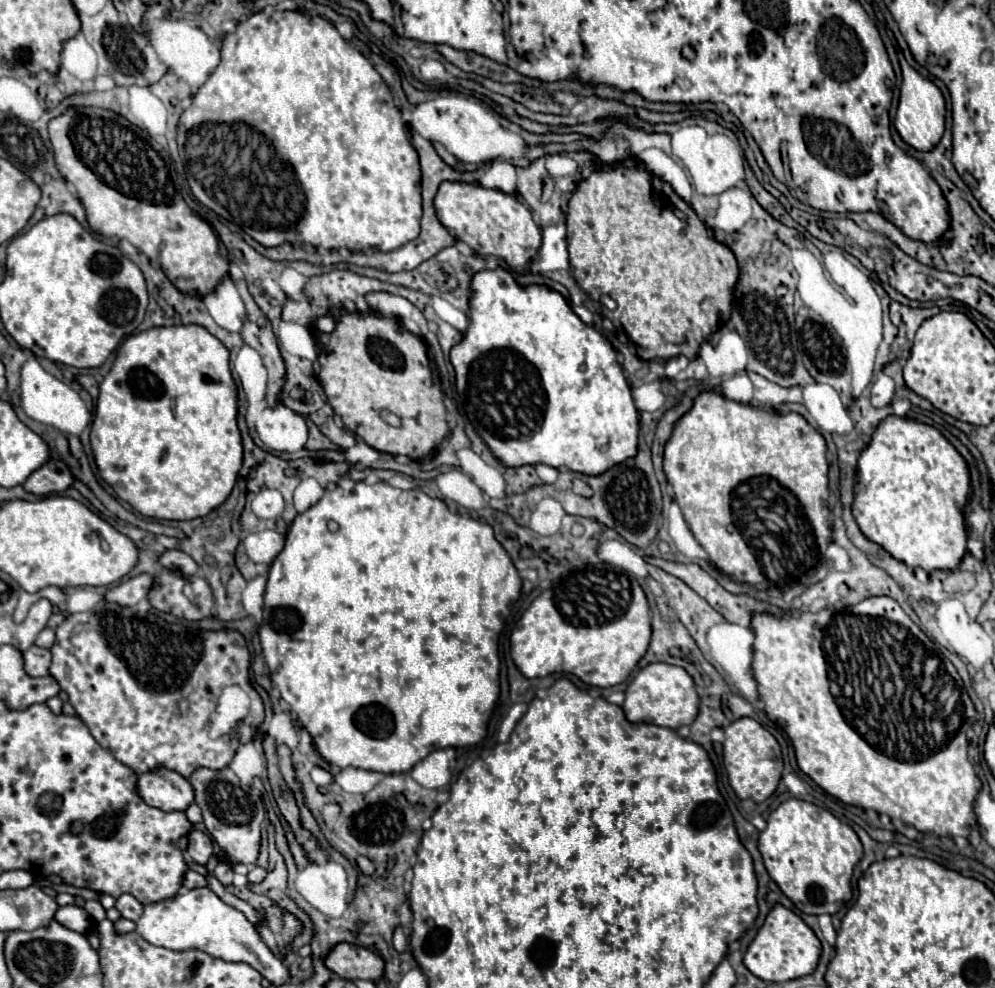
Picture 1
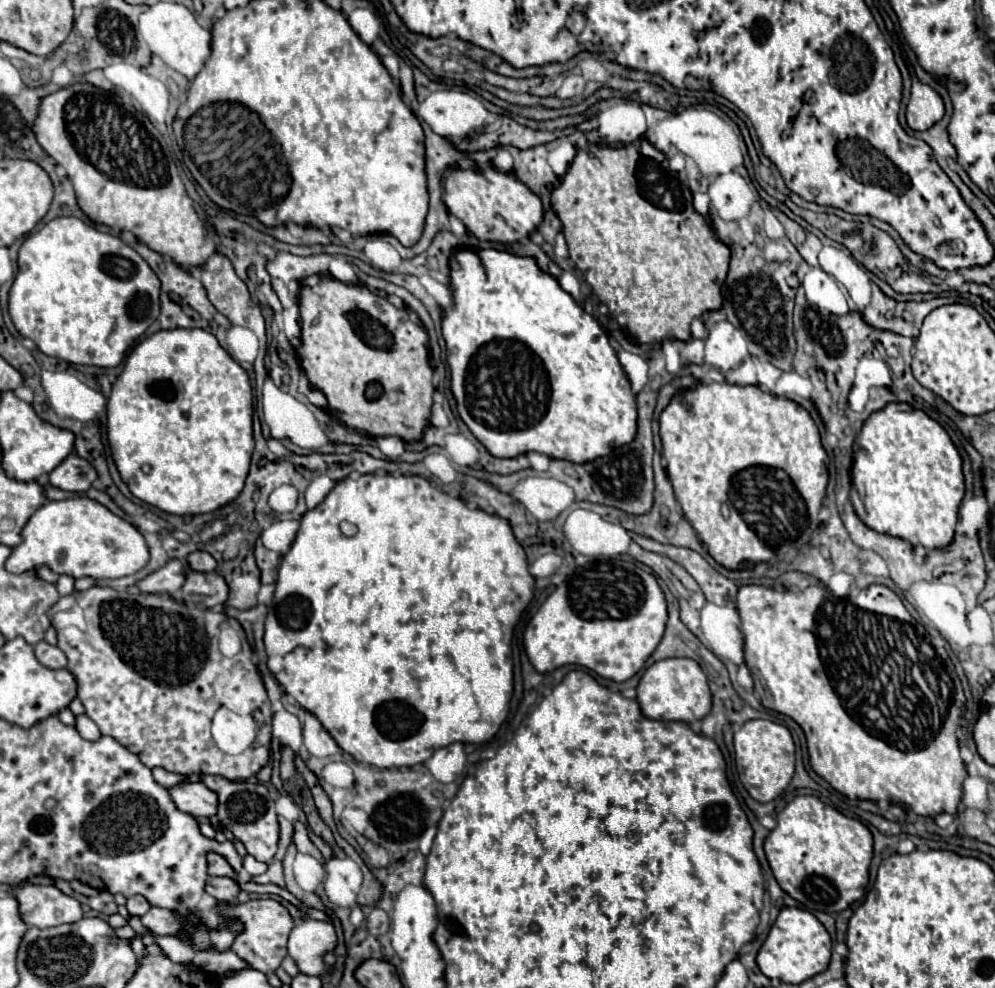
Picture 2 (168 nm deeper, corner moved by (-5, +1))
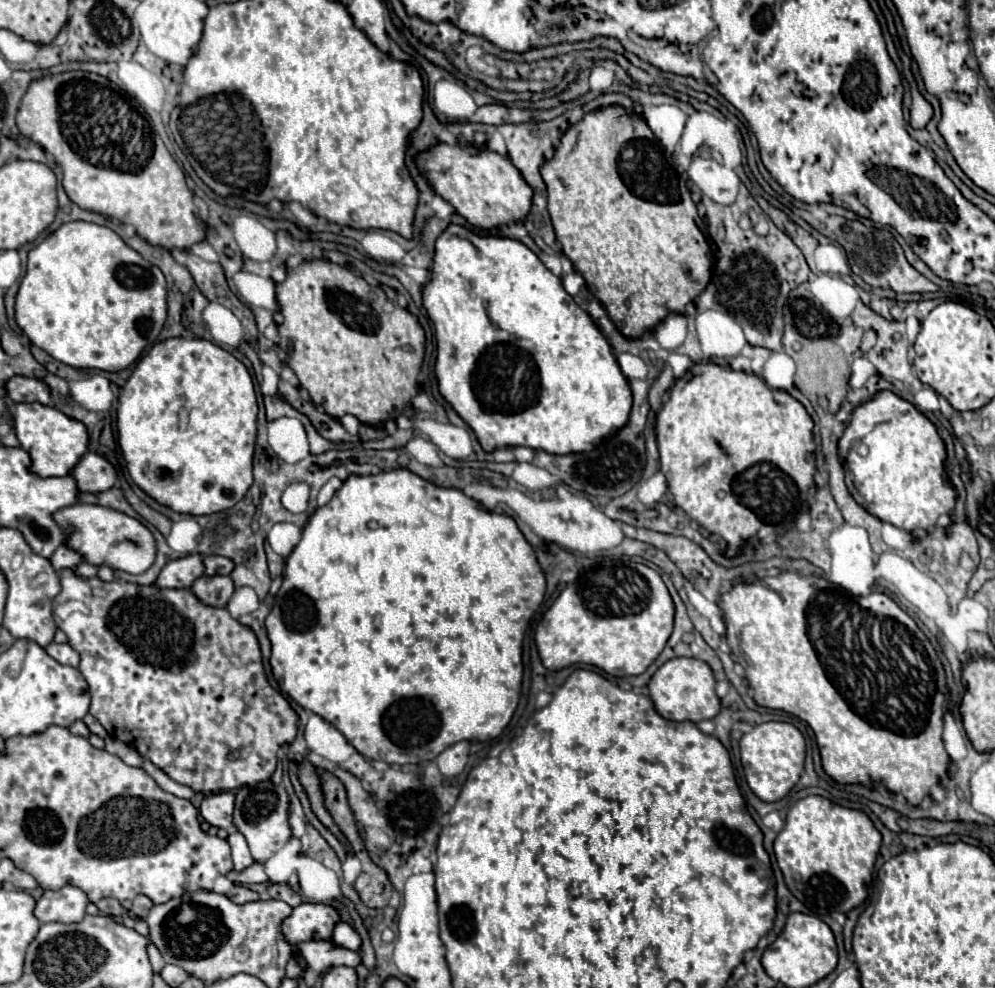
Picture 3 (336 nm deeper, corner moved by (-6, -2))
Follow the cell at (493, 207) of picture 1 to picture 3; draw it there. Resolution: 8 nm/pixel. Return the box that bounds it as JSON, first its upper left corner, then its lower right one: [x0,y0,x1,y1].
[416,143,534,231]

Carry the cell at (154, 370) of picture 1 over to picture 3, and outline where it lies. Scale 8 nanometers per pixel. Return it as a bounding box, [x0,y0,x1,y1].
[118,339,258,515]

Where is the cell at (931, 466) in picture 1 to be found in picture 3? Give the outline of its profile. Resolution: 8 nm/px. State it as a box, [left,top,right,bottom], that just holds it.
[846,391,956,533]

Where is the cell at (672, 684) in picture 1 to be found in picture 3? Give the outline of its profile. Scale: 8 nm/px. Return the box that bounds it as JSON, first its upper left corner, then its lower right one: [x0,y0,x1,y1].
[648,657,720,721]

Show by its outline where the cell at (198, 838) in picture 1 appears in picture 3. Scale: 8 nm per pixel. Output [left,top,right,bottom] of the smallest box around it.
[226,863,268,885]

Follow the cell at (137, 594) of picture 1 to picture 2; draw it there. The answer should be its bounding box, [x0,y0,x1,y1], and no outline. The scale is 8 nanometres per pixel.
[137,560,189,594]

